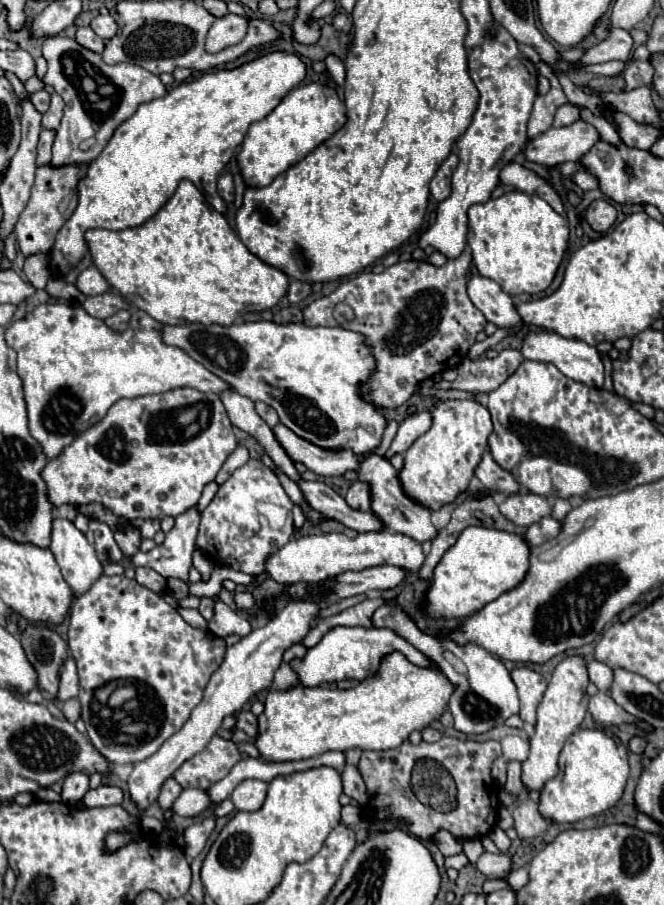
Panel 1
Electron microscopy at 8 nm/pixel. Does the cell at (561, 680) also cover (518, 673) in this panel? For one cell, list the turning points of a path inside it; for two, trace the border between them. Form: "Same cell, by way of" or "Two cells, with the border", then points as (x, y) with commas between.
Two cells, with the border (532, 727), (536, 724), (536, 711), (538, 705), (540, 704), (540, 701), (543, 699), (543, 696), (545, 695), (548, 686), (548, 681)

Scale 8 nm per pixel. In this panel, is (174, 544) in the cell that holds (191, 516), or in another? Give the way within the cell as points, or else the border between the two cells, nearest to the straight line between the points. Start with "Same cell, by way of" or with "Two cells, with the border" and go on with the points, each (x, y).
Same cell, by way of (174, 540)

